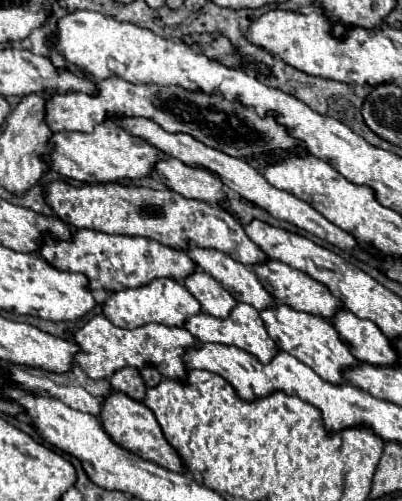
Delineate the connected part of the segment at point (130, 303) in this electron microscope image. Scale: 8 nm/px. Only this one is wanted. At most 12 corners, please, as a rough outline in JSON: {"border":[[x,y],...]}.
{"border":[[174,279],[110,293],[104,317],[124,329],[182,327],[200,303]]}

